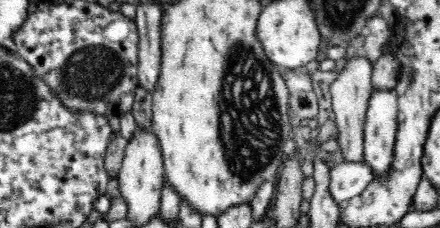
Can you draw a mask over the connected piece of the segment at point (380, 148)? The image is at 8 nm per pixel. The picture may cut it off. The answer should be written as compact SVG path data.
M375 89L365 112L364 160L373 170L373 178L384 174L393 161L397 119L396 89Z

